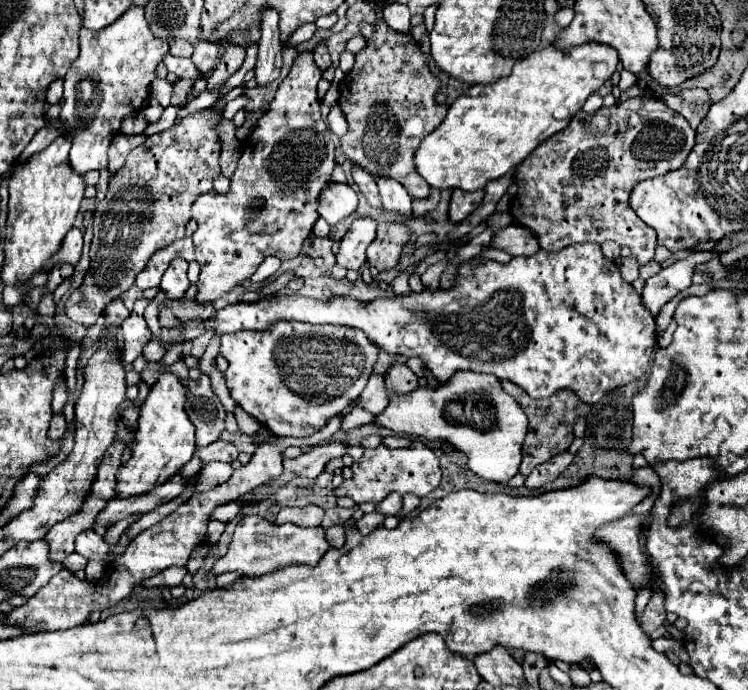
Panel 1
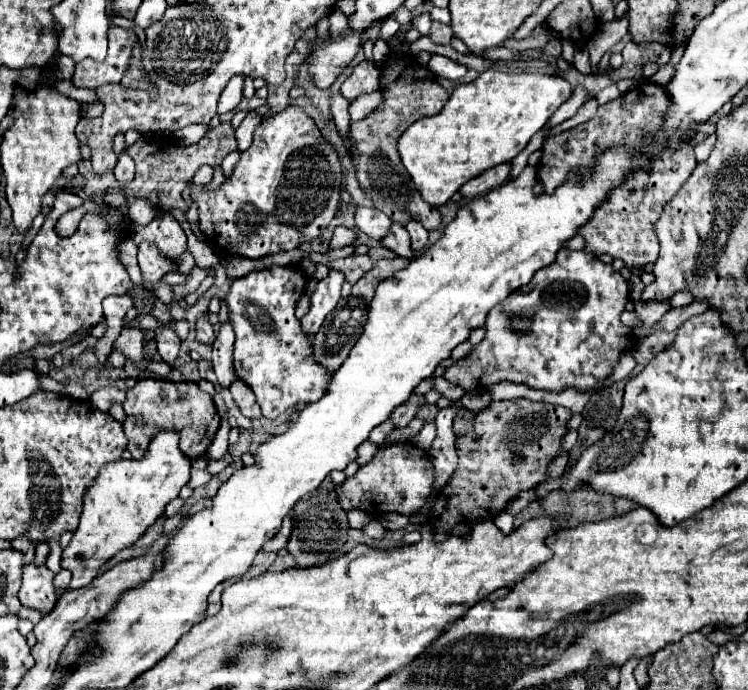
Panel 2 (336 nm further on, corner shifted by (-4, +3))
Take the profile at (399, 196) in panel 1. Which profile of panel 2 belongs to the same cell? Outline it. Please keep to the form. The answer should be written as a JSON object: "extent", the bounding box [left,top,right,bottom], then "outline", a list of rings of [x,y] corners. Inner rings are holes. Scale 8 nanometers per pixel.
{"extent":[405,220,429,250],"outline":[[[417,220],[409,222],[405,228],[407,228],[409,236],[411,236],[411,246],[413,246],[413,250],[423,250],[425,244],[427,244],[429,232],[427,232],[427,230],[417,222]]]}

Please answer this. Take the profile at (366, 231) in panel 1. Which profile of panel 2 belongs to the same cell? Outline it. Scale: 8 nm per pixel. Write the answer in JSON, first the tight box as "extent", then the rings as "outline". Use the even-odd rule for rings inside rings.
{"extent":[301,270,345,336],"outline":[[[331,270],[329,276],[315,286],[315,292],[311,298],[311,308],[301,318],[301,326],[307,336],[315,336],[319,332],[325,316],[337,306],[337,302],[341,298],[343,282],[345,282],[345,276],[337,270]]]}

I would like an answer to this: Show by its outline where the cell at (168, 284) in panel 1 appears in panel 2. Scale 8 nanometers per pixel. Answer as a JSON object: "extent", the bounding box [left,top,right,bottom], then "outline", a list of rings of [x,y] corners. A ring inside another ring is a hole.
{"extent":[197,312,215,346],"outline":[[[209,312],[203,314],[203,316],[197,320],[197,340],[203,342],[205,346],[213,346],[213,342],[215,342],[215,332],[213,332],[213,328],[211,328],[211,324],[209,324],[207,318],[209,318]]]}

